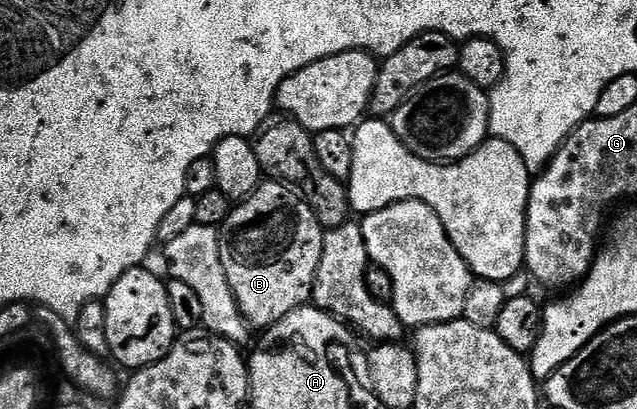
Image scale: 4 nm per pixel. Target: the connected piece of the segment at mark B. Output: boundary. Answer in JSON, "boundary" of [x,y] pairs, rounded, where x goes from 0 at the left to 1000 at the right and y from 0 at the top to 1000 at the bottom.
{"boundary":[[[414,440],[383,491],[364,509],[359,535],[353,535],[344,560],[347,643],[353,653],[353,682],[359,682],[359,702],[396,807],[418,809],[447,780],[454,760],[471,756],[490,733],[498,653],[504,643],[509,567],[485,496],[479,496],[468,472],[441,443]]]}

